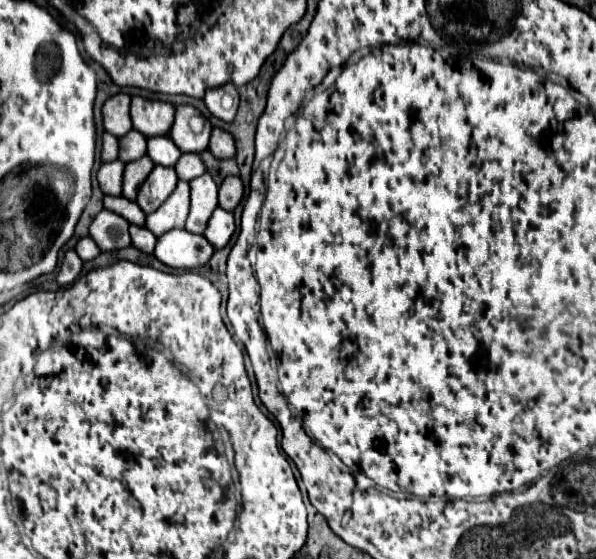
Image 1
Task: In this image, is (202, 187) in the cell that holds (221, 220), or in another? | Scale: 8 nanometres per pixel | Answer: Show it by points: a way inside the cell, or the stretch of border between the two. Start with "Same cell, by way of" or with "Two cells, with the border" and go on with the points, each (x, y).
Two cells, with the border (203, 234), (206, 230), (208, 219), (212, 216), (214, 209), (216, 209), (216, 207), (219, 206)

